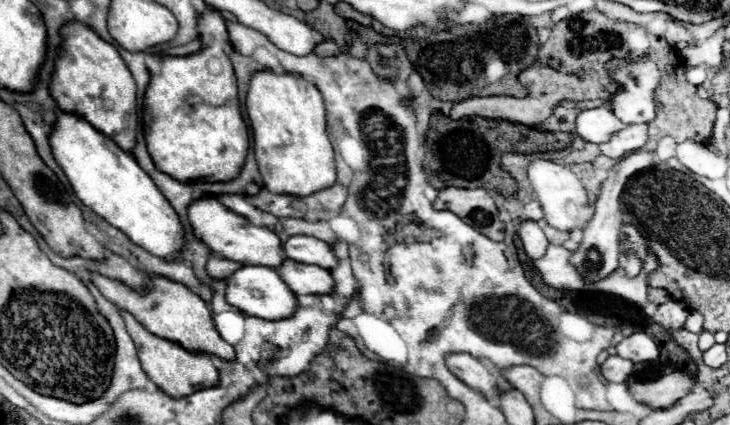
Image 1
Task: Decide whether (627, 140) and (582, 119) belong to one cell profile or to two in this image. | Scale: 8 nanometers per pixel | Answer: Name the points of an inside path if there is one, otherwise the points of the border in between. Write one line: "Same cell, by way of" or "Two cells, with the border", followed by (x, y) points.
Two cells, with the border (599, 145), (608, 142), (617, 132), (623, 131), (625, 128), (628, 128), (628, 125)

